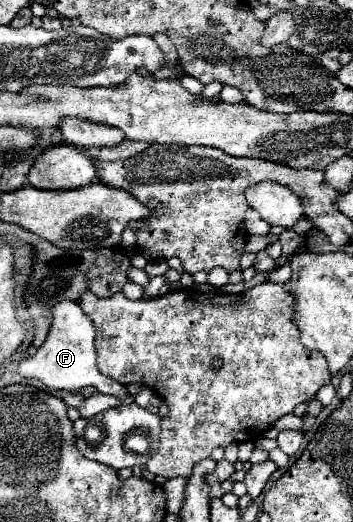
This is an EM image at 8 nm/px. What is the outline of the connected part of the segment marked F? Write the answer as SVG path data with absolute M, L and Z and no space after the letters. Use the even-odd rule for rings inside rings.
M59 301L53 307L53 323L49 329L49 335L45 343L37 349L37 353L19 365L19 373L23 377L35 377L49 389L63 389L69 393L79 393L83 387L93 385L99 393L109 393L119 399L127 399L131 393L125 385L111 381L109 377L101 375L95 361L95 325L91 325L91 319L81 311L79 303L75 301Z

